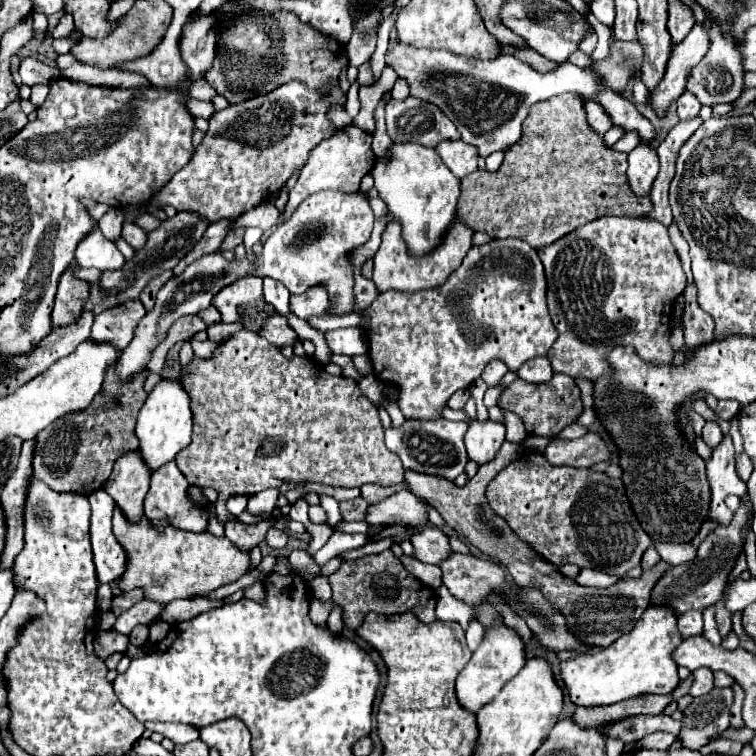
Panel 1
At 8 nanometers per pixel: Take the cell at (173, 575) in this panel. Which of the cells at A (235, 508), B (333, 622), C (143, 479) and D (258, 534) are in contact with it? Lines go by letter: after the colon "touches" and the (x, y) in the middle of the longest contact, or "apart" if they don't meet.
A: apart
B: apart
C: touches (125, 517)
D: touches (236, 545)

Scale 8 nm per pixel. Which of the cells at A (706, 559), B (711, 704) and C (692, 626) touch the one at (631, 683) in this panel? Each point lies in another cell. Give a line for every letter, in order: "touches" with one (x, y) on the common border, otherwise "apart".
A: touches (665, 607)
B: apart
C: touches (678, 628)

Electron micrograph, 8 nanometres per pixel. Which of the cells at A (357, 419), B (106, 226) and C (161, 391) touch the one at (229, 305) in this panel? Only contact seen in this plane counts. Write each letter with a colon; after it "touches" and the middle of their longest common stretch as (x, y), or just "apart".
A: touches (250, 329)
B: apart
C: apart

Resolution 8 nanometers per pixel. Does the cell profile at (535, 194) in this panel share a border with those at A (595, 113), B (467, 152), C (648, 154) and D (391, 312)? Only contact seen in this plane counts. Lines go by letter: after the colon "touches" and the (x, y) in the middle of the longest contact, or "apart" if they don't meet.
A: touches (588, 124)
B: touches (469, 173)
C: touches (628, 182)
D: touches (518, 239)

